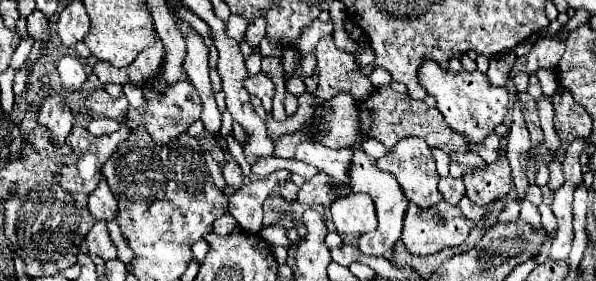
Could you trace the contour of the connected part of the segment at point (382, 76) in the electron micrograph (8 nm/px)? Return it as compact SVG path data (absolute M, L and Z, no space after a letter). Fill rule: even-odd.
M376 67L376 69L370 73L370 81L372 81L374 87L382 87L382 85L390 85L392 77L390 77L390 73L388 73L386 69Z

